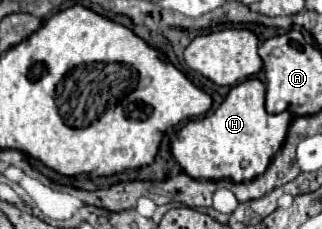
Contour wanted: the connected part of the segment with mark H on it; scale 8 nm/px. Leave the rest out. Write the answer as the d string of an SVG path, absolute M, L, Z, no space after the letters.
M246 79L230 89L226 99L214 113L190 121L180 129L176 143L172 141L170 145L170 151L174 161L188 177L208 181L230 179L234 183L242 183L252 181L266 171L272 157L278 153L286 139L292 115L270 115L264 109L264 93L266 87L262 81Z

